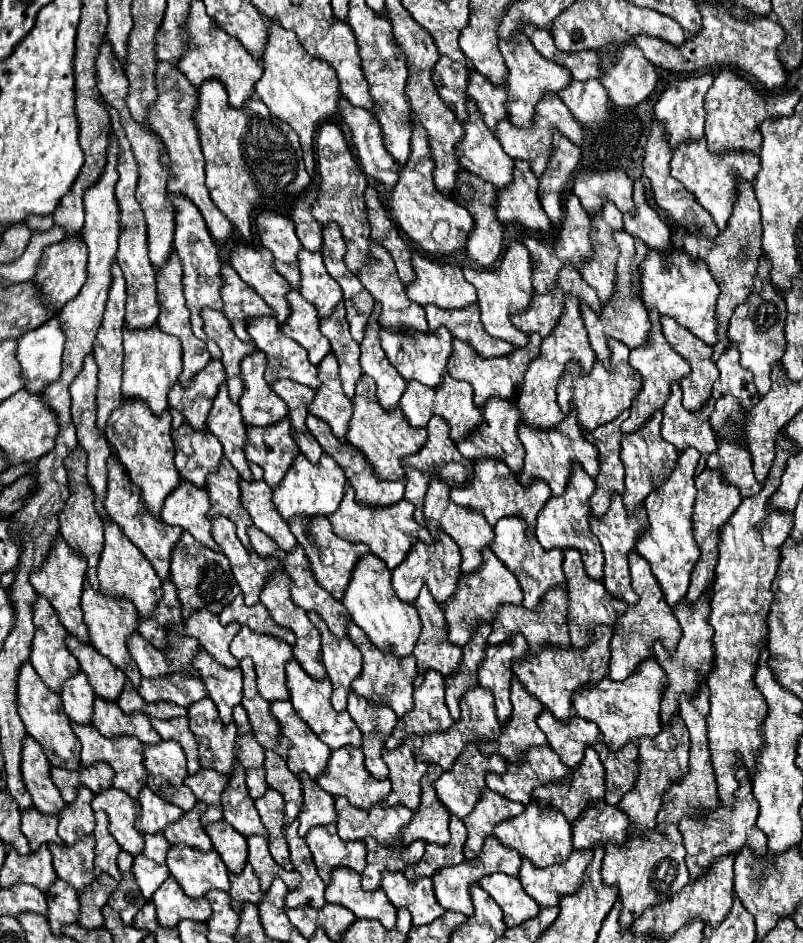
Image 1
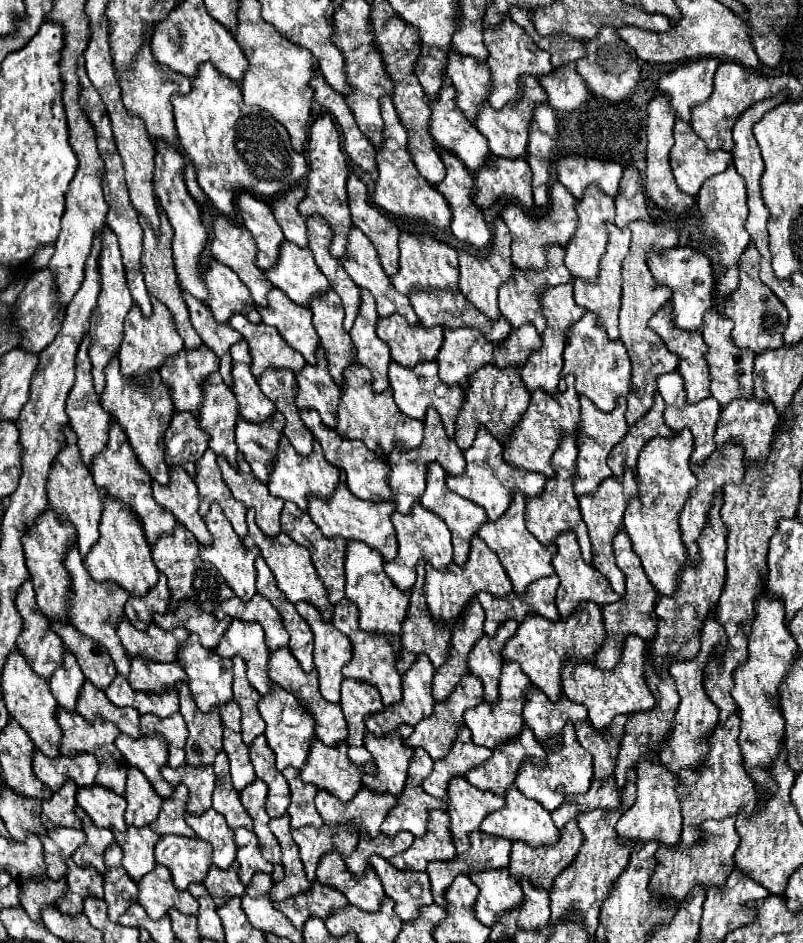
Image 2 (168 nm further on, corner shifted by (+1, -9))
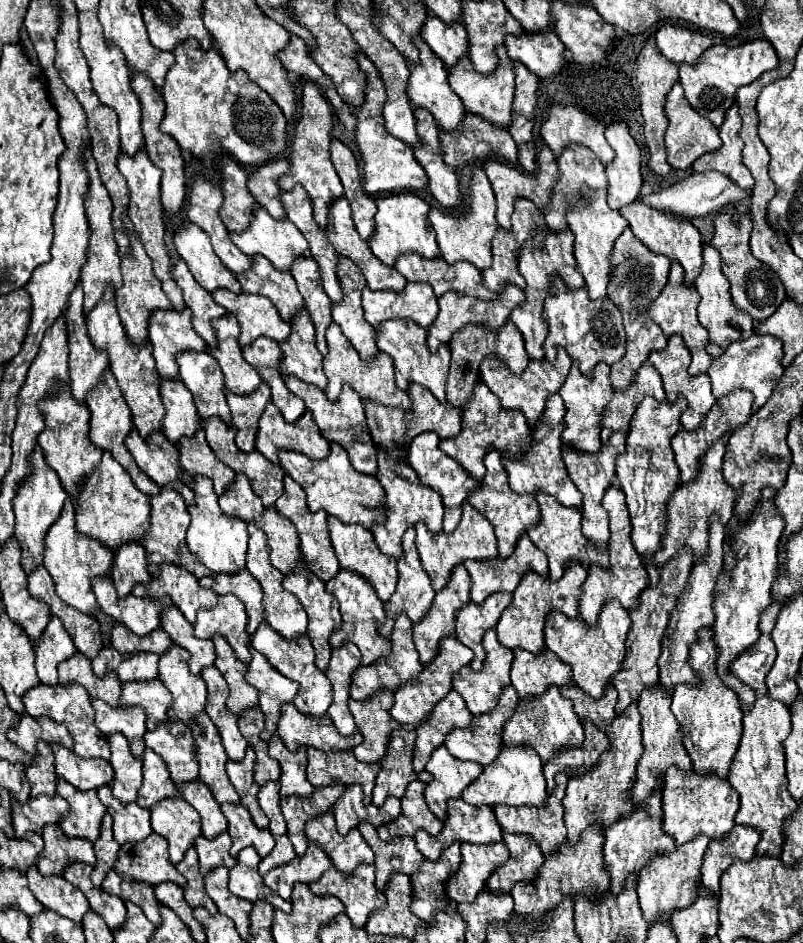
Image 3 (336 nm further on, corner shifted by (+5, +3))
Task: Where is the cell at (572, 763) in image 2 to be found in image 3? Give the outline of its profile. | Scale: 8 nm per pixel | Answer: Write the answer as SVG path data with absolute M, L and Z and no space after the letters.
M551 685L551 689L547 689L547 693L521 699L519 709L511 715L511 721L507 721L507 725L503 727L505 745L509 745L509 747L519 745L519 743L531 745L539 753L543 763L551 761L551 757L555 757L555 753L563 747L583 745L583 739L585 739L583 725L581 725L579 717L575 717L571 701L561 697L561 693L555 685Z

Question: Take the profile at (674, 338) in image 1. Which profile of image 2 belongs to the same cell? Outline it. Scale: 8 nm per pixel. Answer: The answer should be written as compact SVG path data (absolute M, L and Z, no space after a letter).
M663 305L655 315L653 319L649 321L649 327L663 339L663 343L667 345L667 349L671 353L675 353L679 357L679 373L683 377L683 385L685 385L685 393L687 393L687 403L699 403L703 401L709 393L709 367L707 367L707 361L705 361L705 353L707 353L707 345L701 337L701 333L689 333L689 331L681 331L677 329L673 323L671 323L671 305Z

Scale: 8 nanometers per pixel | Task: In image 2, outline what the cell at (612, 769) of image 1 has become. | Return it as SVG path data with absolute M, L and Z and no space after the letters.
M619 715L605 733L595 731L589 723L575 723L577 741L593 755L593 771L597 781L607 781L615 775L613 771L619 755L619 743L625 733L625 723L627 717Z

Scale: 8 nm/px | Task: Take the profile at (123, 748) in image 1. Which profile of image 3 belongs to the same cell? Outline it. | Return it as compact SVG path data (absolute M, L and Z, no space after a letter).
M39 683L35 689L29 689L23 695L23 705L31 717L49 717L57 723L63 723L73 741L75 741L75 753L81 757L103 757L109 759L109 743L103 733L95 727L95 711L91 707L91 697L81 685L43 685Z

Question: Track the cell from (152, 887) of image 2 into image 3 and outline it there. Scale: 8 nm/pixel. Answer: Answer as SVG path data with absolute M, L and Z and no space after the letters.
M151 833L137 845L121 845L115 861L115 871L149 885L171 881L183 887L187 883L185 877L169 861L167 841L157 833Z

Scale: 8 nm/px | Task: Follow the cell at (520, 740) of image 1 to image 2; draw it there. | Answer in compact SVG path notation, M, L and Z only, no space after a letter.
M505 663L499 679L499 703L497 705L477 705L465 713L465 725L471 729L475 745L497 749L499 745L505 745L507 741L513 741L519 737L519 731L523 731L523 701L527 695L527 689L531 687L529 677L519 669L517 663Z

